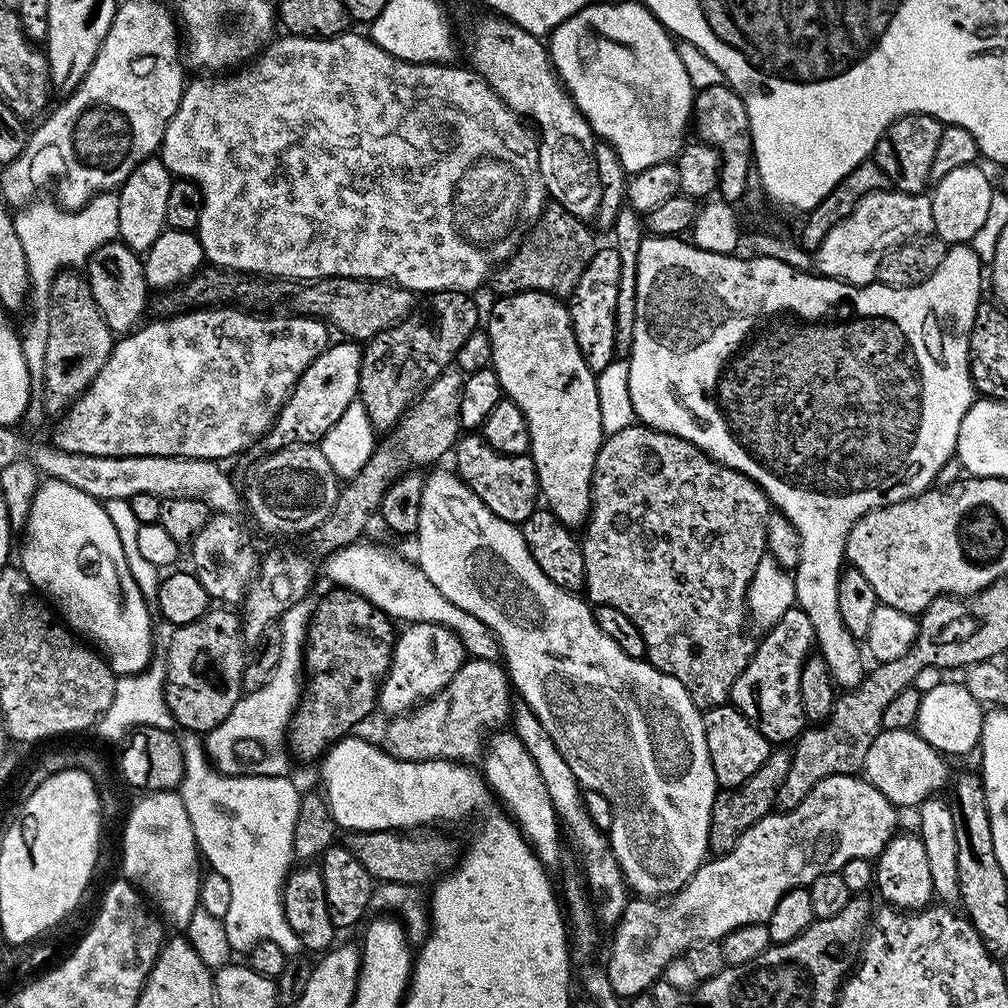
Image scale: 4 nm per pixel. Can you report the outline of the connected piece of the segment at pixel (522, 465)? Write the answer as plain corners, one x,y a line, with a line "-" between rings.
464,434
456,442
455,456
454,471
460,477
460,481
470,486
470,490
474,490
474,494
478,494
478,498
486,502
489,510
498,514
498,518
519,526
526,522
526,518
530,518
530,514
536,512
541,494
538,474
531,455
502,454
494,450
494,446
487,444
483,435

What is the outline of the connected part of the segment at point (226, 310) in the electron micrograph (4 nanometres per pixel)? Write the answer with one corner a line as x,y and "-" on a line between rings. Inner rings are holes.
213,306
211,308
194,308
186,312
177,312
174,316
149,319
141,323
135,330
121,335
115,341
109,360
102,370
80,396
68,404
66,411
57,419
57,424
52,428
50,443
58,450
70,454
86,454
87,456
181,456
187,460
215,460
224,462
227,456
240,452
256,440
259,441
272,423
284,403
292,395
298,378
323,354
329,347
329,325
316,319
315,316
272,316
276,314
261,314
256,310
245,310
240,306

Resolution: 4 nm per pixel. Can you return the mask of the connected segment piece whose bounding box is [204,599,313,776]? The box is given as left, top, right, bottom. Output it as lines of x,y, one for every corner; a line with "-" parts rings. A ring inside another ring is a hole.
303,599
284,611
278,621
282,634
282,651
274,673
261,687
241,695
239,702
223,722
207,733
204,741
209,760
212,761
213,767
227,776
280,776
289,771
287,727
299,704
304,682
303,651
307,643
312,610
313,605

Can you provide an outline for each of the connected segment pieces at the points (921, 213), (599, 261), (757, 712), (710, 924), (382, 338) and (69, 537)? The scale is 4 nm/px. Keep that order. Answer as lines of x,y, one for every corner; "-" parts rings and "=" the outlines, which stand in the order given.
895,190
871,192
860,199
846,219
835,224
826,234
814,253
815,271
846,284
871,284
876,279
878,262
882,262
886,250
897,248
918,236
929,235
933,226
932,202
927,195
=
597,247
596,253
592,255
590,262
586,266
586,270
582,270
582,274
578,278
578,286
574,286
572,295
567,301
574,338
578,342
578,350
582,350
582,362
586,362
586,366
590,366
590,370
597,374
602,370
606,370
606,366
610,366
610,362
617,359
618,356
616,350
615,311
617,309
620,273
621,263
615,247
=
797,606
786,610
786,614
782,614
782,618
778,618
776,625
767,629
763,636
764,641
761,639
757,643
756,653
750,658
746,670
742,670
742,674
738,674
738,678
734,682
730,704
731,707
737,708
773,745
784,746
795,741
806,727
802,710
802,694
798,694
798,682
802,675
802,666
813,651
816,635
814,634
814,626
810,626
810,618
806,618
803,610
=
863,775
822,778
822,782
806,794
801,804
763,816
742,834
742,838
738,838
738,846
734,846
734,850
701,864
680,891
663,898
636,896
629,899
626,910
622,910
622,916
611,929
612,945
608,948
606,963
610,986
621,998
643,996
663,977
666,965
683,957
694,942
723,941
725,936
747,924
767,924
782,894
812,884
814,878
827,872
839,872
850,858
879,856
892,837
897,835
896,815
896,805
891,804
=
434,292
427,297
422,306
412,309
402,322
393,328
382,330
373,340
363,345
360,354
360,391
358,399
366,406
366,414
370,418
377,433
384,434
395,428
396,423
404,416
404,409
410,407
420,393
428,389
436,378
450,368
455,361
458,350
462,350
462,342
470,338
472,332
477,331
482,320
482,312
476,309
473,297
467,292
=
45,479
33,495
22,535
24,549
20,552
19,567
24,569
33,588
45,597
52,596
51,603
62,617
63,623
73,633
91,641
108,661
108,667
117,677
145,671
154,656
152,616
148,613
150,604
140,593
139,586
135,584
127,568
123,544
119,541
118,531
115,530
105,505
90,494
77,490
75,486
66,486
66,482

